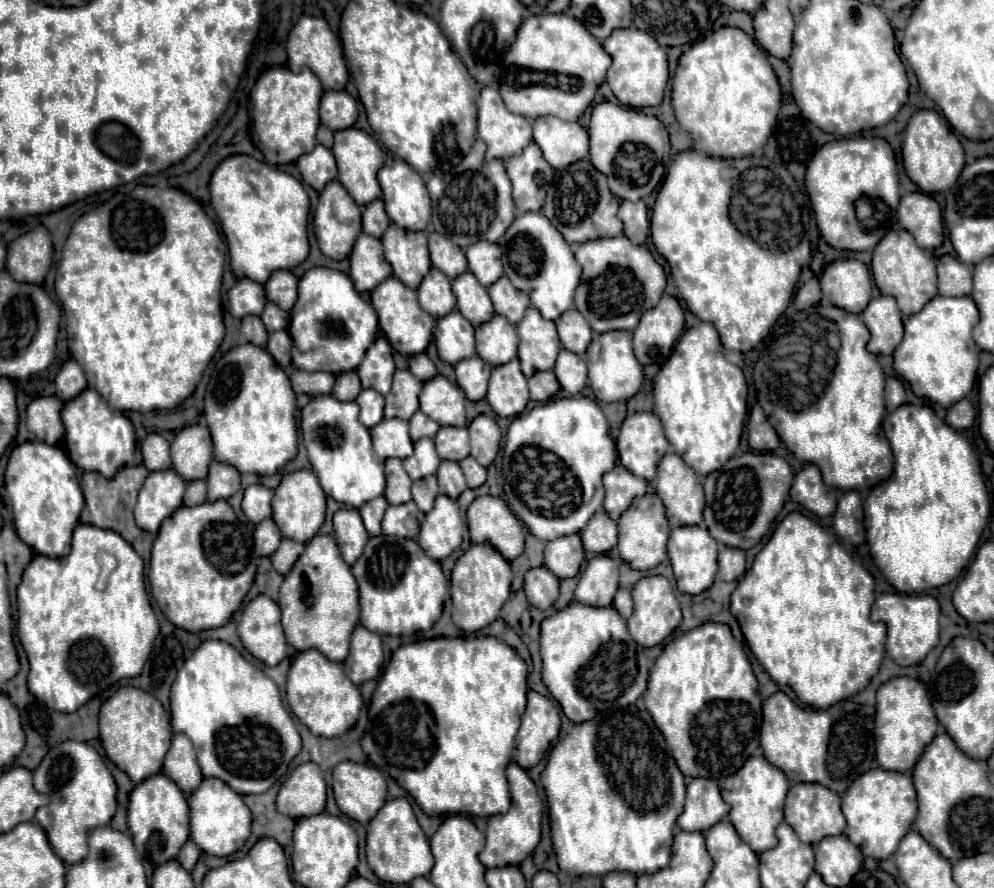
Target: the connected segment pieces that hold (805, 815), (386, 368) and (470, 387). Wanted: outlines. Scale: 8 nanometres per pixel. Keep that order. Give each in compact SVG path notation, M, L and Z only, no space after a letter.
M792 784L786 796L784 820L794 828L804 844L818 844L826 836L842 834L846 820L840 812L840 796L822 784Z
M378 338L366 352L362 364L356 368L362 388L376 388L380 394L388 394L392 386L394 376L394 358L392 358L392 346L386 338Z
M472 356L468 360L460 360L456 368L456 380L458 386L464 390L468 400L482 400L486 396L488 388L488 376L490 376L490 364L484 364L478 356Z

